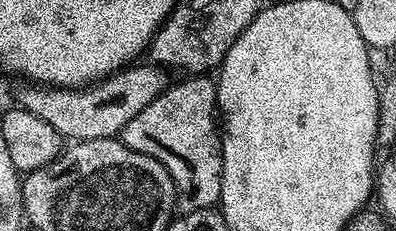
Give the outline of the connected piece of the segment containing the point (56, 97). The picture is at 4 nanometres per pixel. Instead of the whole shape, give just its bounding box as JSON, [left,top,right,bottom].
[16,64,171,142]

